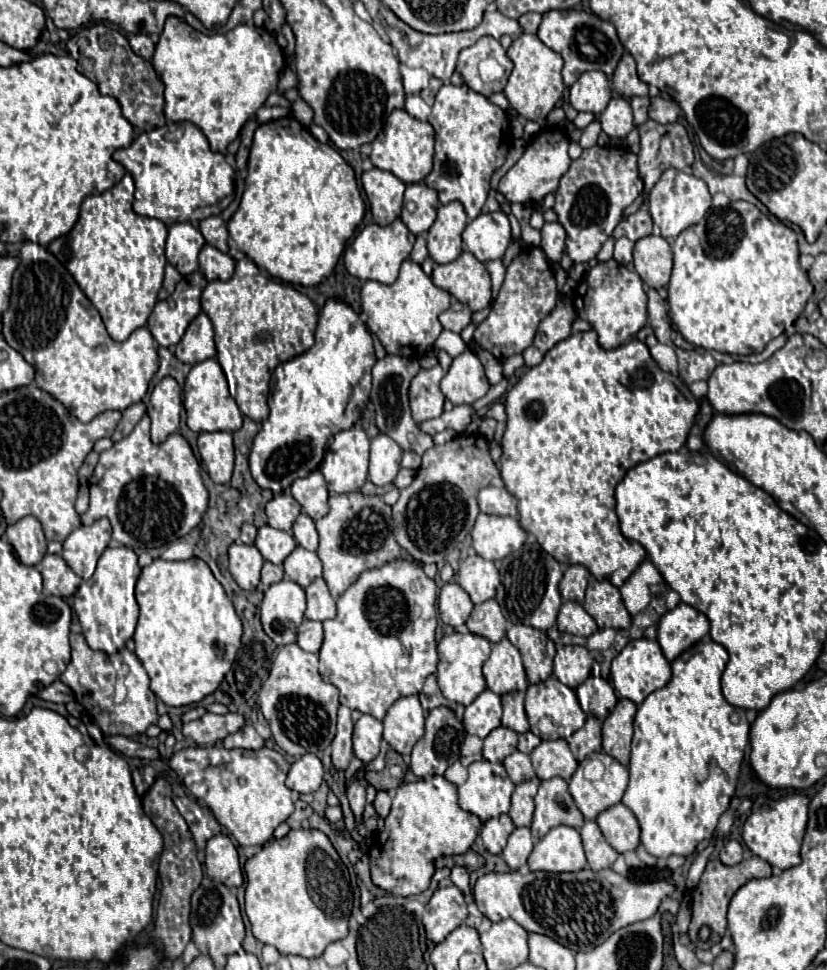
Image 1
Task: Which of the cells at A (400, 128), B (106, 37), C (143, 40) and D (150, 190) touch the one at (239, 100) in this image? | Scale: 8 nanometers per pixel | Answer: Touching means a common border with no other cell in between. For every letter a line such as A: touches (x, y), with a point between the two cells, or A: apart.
A: apart
B: touches (163, 91)
C: touches (154, 50)
D: touches (201, 132)

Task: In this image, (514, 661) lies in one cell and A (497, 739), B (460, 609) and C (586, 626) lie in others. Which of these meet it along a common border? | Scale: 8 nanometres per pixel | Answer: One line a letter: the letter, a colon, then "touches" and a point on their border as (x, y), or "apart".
A: apart
B: apart
C: apart

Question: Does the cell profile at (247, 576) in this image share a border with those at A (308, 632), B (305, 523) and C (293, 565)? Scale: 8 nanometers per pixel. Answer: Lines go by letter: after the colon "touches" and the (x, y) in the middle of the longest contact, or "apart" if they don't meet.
A: apart
B: apart
C: apart

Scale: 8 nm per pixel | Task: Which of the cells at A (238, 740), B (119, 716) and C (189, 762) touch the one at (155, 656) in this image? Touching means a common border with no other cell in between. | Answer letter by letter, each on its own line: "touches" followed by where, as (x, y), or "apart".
A: apart
B: touches (146, 673)
C: apart

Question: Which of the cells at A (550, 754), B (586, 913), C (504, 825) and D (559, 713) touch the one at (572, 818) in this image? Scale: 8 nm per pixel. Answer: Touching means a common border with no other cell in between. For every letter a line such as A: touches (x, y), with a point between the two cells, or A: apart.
A: touches (556, 776)
B: apart
C: apart
D: apart

